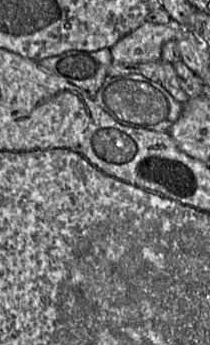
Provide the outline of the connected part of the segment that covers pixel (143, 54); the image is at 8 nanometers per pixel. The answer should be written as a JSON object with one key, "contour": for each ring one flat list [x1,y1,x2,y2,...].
{"contour":[[145,22,110,48,112,60,123,65,159,62,163,45,176,40,180,28,173,23,159,25]]}

